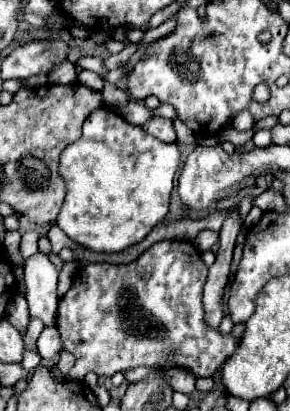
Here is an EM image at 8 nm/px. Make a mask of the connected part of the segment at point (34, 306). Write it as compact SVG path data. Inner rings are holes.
M38 251L24 263L24 279L28 287L26 301L30 307L30 317L40 317L44 325L52 325L56 321L56 307L58 307L56 267L44 253Z

